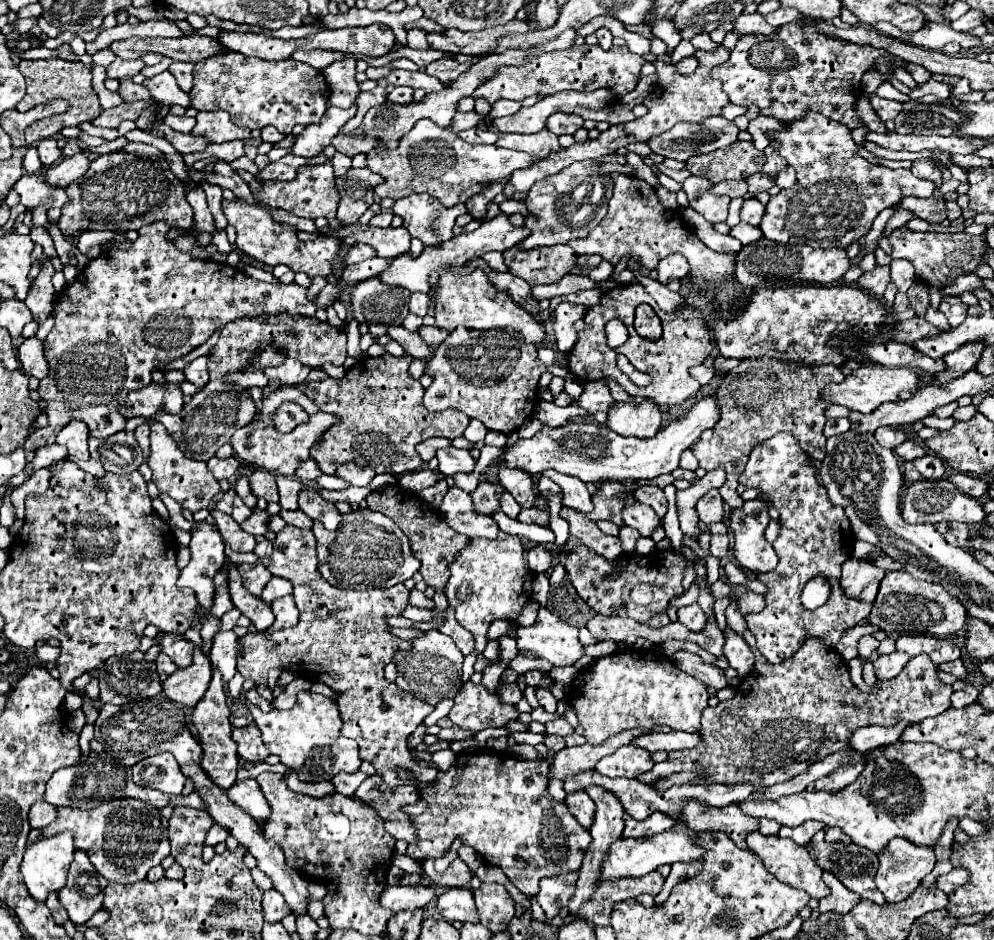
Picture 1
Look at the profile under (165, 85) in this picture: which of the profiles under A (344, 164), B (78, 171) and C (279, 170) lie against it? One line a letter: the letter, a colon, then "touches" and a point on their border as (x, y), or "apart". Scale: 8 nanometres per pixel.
A: apart
B: apart
C: apart

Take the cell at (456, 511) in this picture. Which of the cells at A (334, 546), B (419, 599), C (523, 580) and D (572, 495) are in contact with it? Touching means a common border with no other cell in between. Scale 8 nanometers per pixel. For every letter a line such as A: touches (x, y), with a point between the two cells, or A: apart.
A: apart
B: apart
C: touches (485, 537)
D: apart

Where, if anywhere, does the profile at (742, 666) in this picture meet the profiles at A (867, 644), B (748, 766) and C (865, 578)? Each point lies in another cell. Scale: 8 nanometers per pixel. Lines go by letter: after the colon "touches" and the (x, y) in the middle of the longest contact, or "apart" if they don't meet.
A: apart
B: touches (752, 652)
C: apart

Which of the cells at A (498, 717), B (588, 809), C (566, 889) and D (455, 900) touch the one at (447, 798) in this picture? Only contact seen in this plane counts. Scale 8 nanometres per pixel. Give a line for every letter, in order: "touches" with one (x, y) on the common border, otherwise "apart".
A: apart
B: touches (575, 817)
C: touches (551, 876)
D: apart

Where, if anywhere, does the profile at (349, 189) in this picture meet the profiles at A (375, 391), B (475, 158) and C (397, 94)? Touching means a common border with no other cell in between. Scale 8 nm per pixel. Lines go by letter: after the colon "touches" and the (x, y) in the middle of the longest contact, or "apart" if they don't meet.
A: apart
B: touches (379, 175)
C: apart

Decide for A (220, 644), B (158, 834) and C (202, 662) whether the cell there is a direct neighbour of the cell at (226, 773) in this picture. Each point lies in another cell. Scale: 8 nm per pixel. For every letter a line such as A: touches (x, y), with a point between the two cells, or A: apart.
A: touches (220, 672)
B: apart
C: touches (206, 689)

